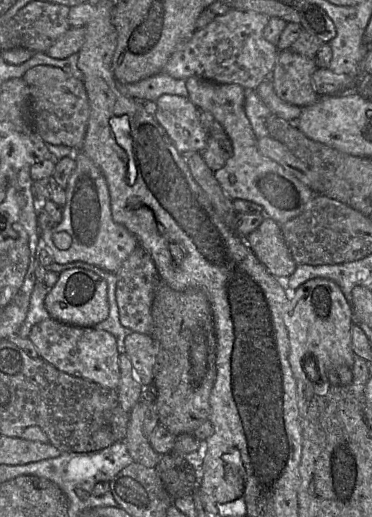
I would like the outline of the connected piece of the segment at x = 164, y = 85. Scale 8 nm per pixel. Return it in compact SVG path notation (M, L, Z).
M165 72L142 79L135 83L119 84L118 90L143 102L155 102L161 95L170 94L189 98L185 79L176 79Z

